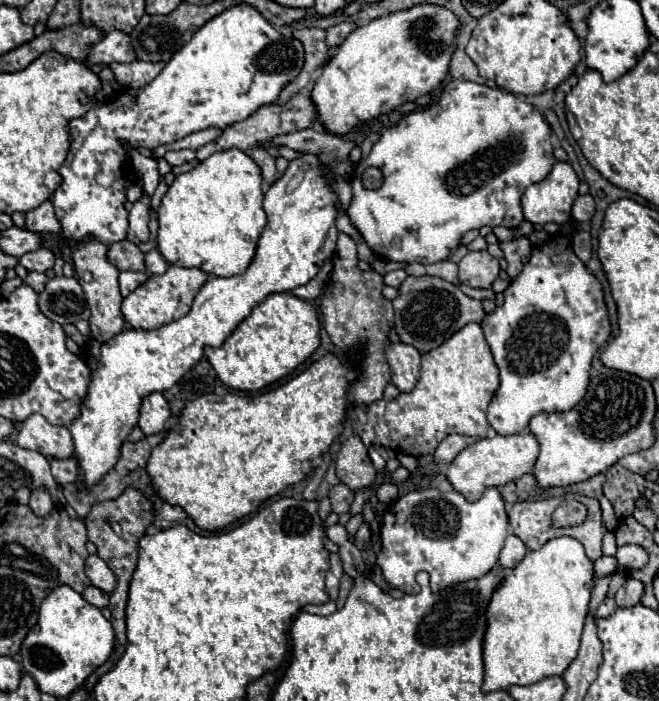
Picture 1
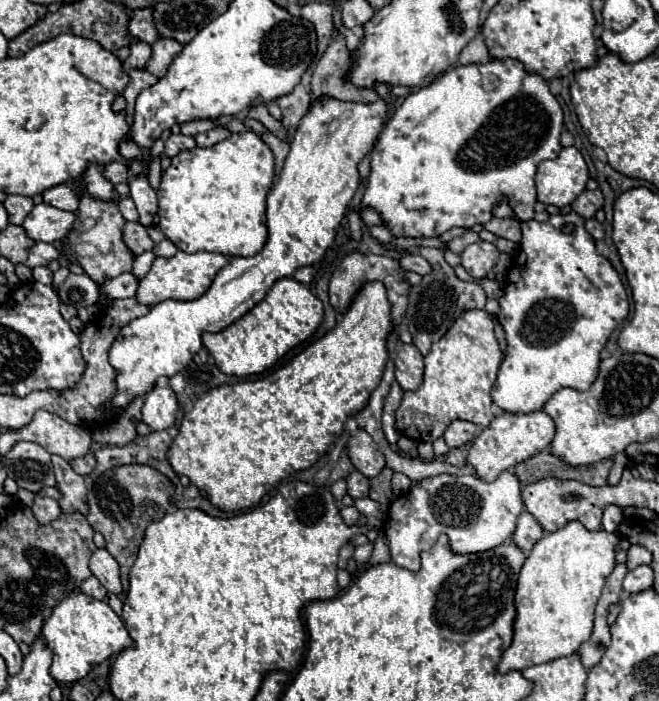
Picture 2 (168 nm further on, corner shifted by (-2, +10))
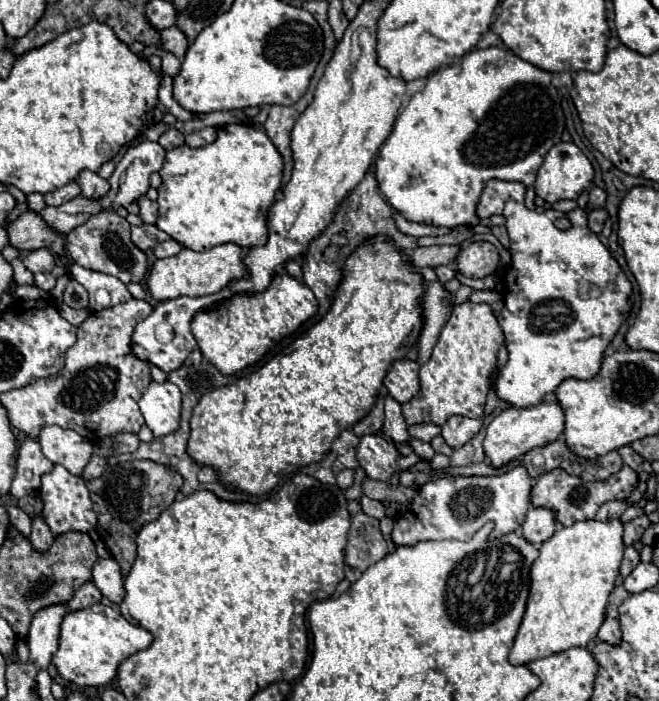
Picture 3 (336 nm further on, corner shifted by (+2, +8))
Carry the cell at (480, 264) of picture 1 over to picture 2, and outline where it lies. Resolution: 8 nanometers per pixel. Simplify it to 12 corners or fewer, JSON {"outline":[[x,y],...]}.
{"outline":[[478,240],[460,254],[462,266],[482,280],[496,266],[500,250]]}

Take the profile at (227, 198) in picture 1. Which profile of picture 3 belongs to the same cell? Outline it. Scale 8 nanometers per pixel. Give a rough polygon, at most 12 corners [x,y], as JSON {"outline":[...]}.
{"outline":[[252,126],[166,152],[156,226],[204,252],[268,240],[282,156]]}

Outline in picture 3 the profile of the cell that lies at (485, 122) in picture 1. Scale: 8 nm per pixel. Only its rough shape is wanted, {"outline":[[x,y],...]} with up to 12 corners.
{"outline":[[506,48],[428,76],[374,168],[388,204],[476,226],[488,180],[560,142],[550,72]]}

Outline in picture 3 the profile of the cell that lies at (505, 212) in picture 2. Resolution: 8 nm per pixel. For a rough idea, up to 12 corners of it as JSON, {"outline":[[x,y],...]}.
{"outline":[[490,180],[512,278],[496,396],[540,404],[592,380],[632,286],[586,210],[558,230]]}

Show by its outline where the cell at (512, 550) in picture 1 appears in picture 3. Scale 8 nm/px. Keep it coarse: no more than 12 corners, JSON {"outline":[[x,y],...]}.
{"outline":[[530,508],[522,536],[540,546],[556,532],[554,512]]}

